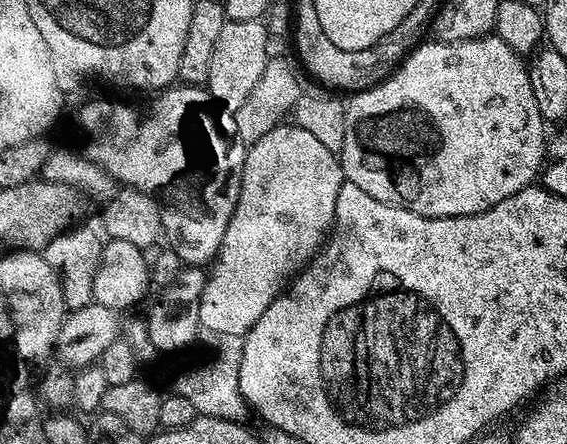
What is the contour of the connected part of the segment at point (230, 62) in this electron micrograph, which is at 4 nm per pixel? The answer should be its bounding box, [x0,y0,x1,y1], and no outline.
[205,20,272,112]

